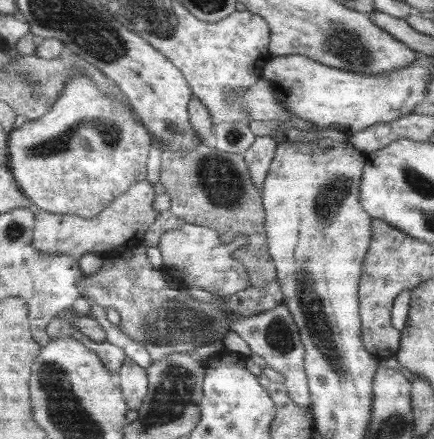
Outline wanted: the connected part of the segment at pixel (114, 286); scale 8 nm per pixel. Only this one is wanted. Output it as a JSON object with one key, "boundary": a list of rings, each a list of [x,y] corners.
{"boundary":[[[140,245],[138,248],[133,247],[132,259],[125,262],[122,258],[104,257],[101,269],[82,277],[78,288],[80,288],[79,291],[82,296],[86,296],[88,300],[94,301],[98,306],[118,311],[121,318],[119,329],[128,338],[143,344],[154,361],[162,360],[165,356],[174,353],[187,353],[189,350],[203,347],[214,341],[220,341],[222,349],[224,349],[223,338],[232,331],[229,322],[234,317],[262,314],[279,304],[283,304],[283,292],[277,281],[272,281],[269,285],[263,287],[250,286],[232,296],[221,297],[219,302],[198,302],[188,295],[182,287],[169,286],[166,283],[161,269],[155,269],[148,261],[146,248],[145,245]]]}

